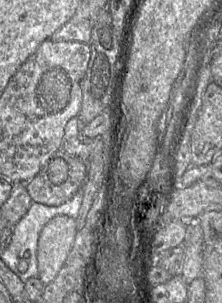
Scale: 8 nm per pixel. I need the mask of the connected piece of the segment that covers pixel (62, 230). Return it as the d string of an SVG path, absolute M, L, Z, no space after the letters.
M66 215L52 218L42 229L37 247L38 277L48 285L57 277L73 247L78 222Z

